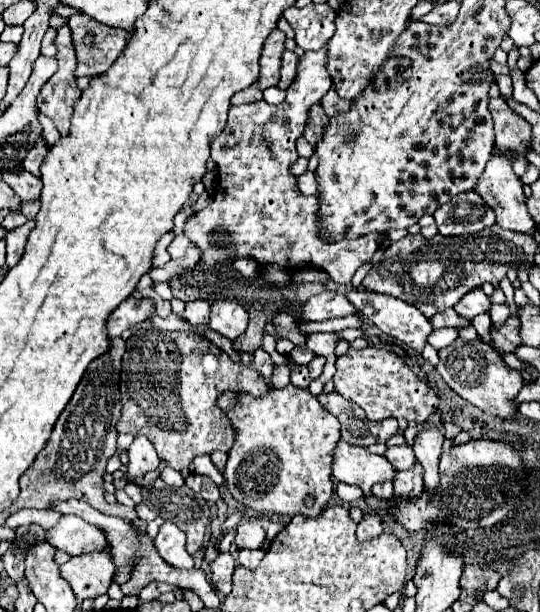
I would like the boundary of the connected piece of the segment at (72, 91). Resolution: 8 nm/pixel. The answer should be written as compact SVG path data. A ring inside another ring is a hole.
M62 26L54 42L58 46L58 54L56 54L58 70L38 94L38 110L56 124L62 136L66 136L70 130L74 104L82 96L82 90L76 86L76 76L74 76L76 54L72 46L70 26Z

